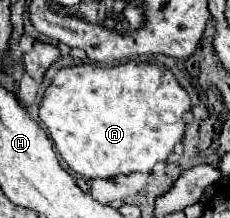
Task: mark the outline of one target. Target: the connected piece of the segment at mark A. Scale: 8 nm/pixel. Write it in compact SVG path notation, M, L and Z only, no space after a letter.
M128 61L112 67L100 67L92 63L60 69L52 85L44 93L40 105L40 119L46 123L58 153L74 173L86 179L112 179L136 171L152 173L154 163L166 161L174 151L174 145L180 143L184 137L184 115L188 111L190 97L168 67Z

